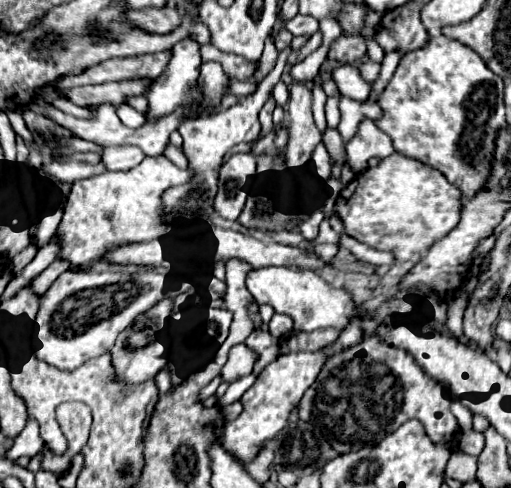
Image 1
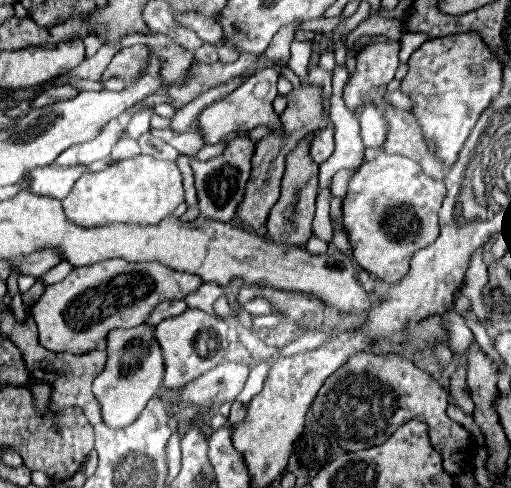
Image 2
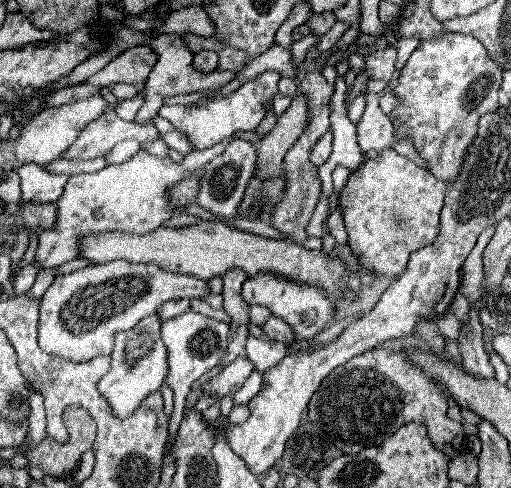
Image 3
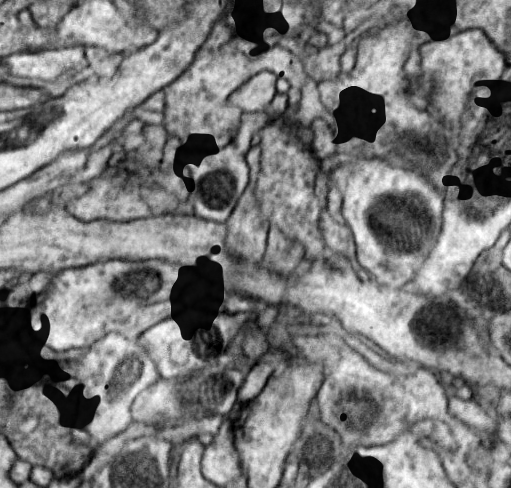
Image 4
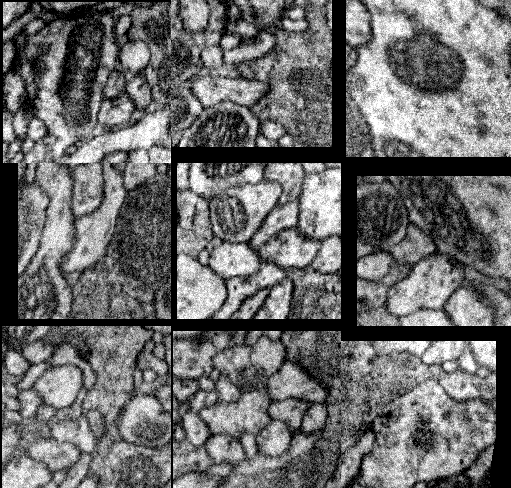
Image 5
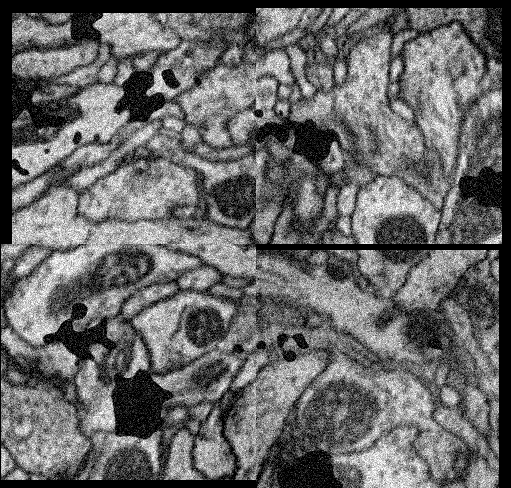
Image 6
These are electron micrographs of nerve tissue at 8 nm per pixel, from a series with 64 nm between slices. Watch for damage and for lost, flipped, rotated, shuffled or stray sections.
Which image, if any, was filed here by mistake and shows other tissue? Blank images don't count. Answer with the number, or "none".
5

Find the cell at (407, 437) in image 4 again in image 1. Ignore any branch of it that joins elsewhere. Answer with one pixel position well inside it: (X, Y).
(357, 483)

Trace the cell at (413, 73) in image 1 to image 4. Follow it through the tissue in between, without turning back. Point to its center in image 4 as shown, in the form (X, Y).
(451, 69)

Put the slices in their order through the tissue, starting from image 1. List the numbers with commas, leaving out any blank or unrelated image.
1, 3, 2, 6, 4

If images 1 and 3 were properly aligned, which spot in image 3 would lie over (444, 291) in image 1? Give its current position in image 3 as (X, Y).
(432, 304)

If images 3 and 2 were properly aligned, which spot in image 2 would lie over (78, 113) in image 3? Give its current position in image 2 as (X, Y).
(78, 113)

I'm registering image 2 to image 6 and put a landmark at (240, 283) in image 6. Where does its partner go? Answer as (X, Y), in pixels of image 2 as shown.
(234, 299)

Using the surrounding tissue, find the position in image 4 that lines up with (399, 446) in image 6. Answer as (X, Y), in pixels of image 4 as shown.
(415, 440)

